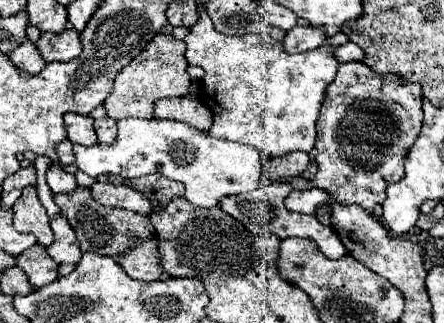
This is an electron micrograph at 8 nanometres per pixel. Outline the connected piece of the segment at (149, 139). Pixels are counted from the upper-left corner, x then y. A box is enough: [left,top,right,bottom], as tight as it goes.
[74,119,266,207]

